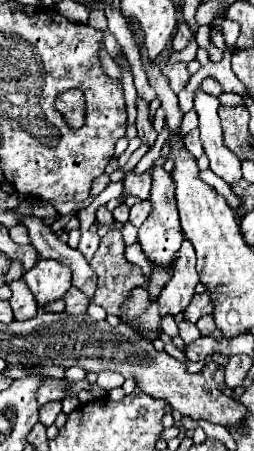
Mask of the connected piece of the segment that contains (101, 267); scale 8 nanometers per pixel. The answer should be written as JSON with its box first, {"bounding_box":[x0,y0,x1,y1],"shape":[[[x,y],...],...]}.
{"bounding_box":[90,231,172,319],"shape":[[[110,231],[102,241],[100,241],[100,247],[98,251],[94,253],[92,261],[90,261],[90,267],[94,269],[94,273],[98,275],[98,285],[96,285],[96,293],[92,297],[92,301],[100,307],[106,309],[108,315],[116,315],[118,319],[122,319],[122,307],[126,303],[126,299],[132,295],[132,289],[134,287],[142,287],[150,293],[152,299],[156,299],[160,295],[160,291],[164,289],[164,285],[170,281],[172,277],[172,267],[168,269],[160,269],[160,265],[152,263],[152,275],[150,279],[144,277],[142,269],[138,265],[132,265],[125,258],[125,243],[122,239],[122,233],[120,231]]]}

